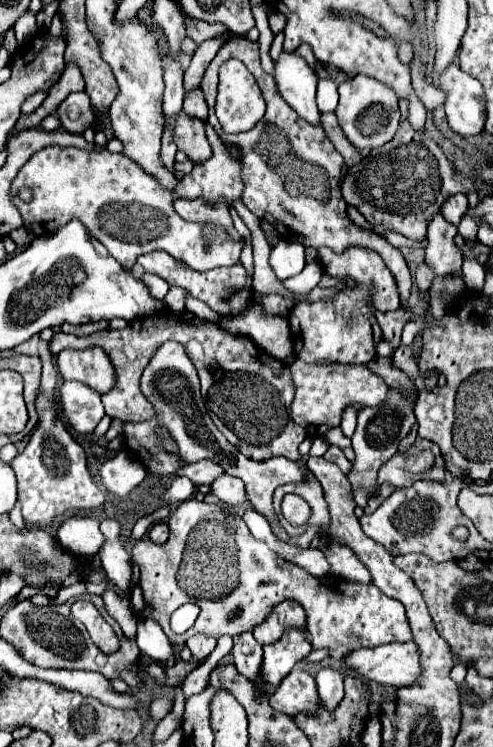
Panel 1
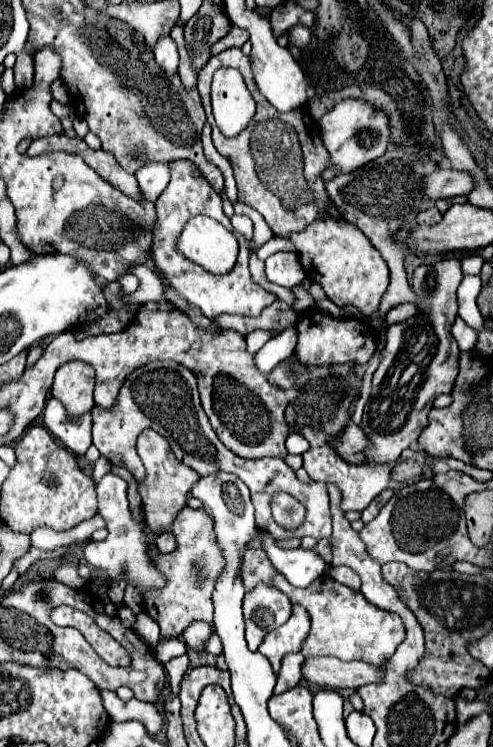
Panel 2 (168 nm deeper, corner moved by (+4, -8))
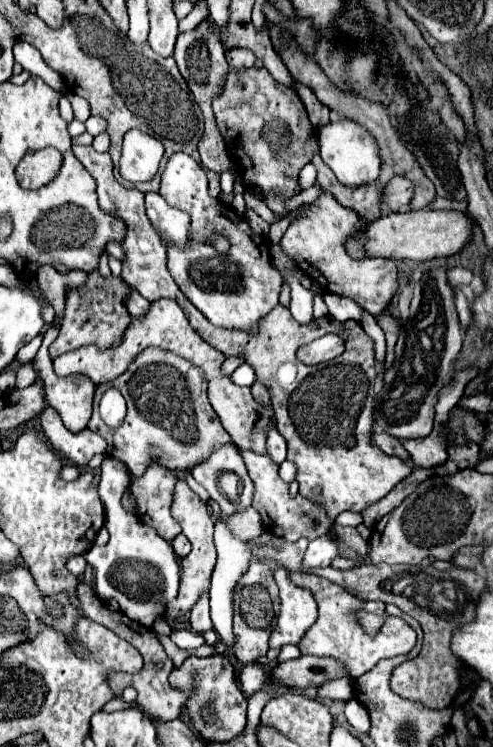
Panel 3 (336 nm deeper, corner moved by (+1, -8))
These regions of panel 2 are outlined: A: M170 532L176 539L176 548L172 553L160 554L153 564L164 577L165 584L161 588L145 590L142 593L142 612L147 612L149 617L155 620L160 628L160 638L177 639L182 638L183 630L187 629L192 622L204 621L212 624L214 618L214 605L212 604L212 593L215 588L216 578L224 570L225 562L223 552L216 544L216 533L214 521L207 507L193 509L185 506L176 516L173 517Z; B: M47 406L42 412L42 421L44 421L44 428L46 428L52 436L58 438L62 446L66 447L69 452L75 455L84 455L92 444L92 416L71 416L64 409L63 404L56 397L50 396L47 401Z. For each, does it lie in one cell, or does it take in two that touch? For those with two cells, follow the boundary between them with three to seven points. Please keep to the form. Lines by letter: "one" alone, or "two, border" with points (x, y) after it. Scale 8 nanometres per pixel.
A: one
B: one

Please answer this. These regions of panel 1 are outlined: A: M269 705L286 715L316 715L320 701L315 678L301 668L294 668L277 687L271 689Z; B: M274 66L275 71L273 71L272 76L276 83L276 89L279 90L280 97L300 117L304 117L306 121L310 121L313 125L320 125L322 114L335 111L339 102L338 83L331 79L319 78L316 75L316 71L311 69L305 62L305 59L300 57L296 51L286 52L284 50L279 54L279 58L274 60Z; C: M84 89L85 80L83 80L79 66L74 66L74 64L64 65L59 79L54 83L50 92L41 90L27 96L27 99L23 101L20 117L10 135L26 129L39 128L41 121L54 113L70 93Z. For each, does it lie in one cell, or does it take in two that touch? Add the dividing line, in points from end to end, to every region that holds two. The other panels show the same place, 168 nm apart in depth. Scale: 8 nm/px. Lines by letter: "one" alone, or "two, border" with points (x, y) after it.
A: one
B: two, border (320, 78), (315, 88), (315, 103), (321, 114)
C: two, border (48, 92), (34, 110), (28, 114), (20, 114)

